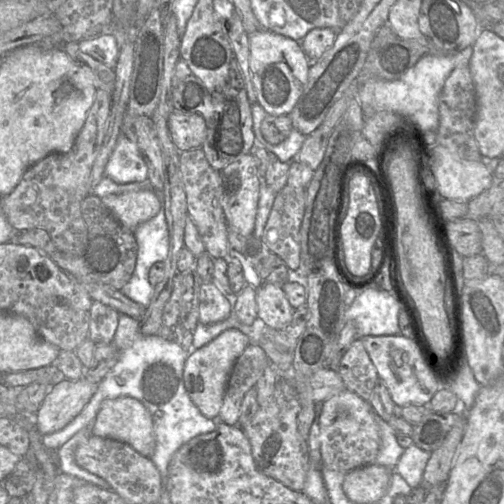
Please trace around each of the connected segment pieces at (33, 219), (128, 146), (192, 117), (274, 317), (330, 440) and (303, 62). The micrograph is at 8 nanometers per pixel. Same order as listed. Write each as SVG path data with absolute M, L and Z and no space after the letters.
M97 89L86 120L71 150L51 153L29 167L14 190L1 199L1 207L11 227L18 231L42 228L62 252L79 254L87 238L80 204L89 194L89 180L94 161L104 140L112 107L112 94Z
M122 133L106 164L105 176L118 183L148 180L147 166L137 145Z
M171 112L167 125L170 138L179 152L201 147L207 135L206 122L200 114Z
M267 284L257 288L257 317L274 330L283 330L291 321L294 308L289 303L282 285Z
M344 389L322 402L319 424L320 453L325 468L348 473L355 468L374 464L380 447L380 435L374 410L368 401Z
M259 29L249 34L249 67L251 80L257 103L269 115L288 115L308 80L310 60L301 47L301 41L296 41L281 34L266 29Z

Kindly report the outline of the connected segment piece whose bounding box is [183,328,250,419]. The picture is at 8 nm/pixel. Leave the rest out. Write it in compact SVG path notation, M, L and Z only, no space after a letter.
M231 328L208 344L189 352L183 370L184 386L192 402L206 418L212 419L219 415L233 364L249 343L247 335Z

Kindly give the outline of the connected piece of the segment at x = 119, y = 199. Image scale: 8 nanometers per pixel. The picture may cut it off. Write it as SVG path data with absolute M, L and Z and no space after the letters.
M148 190L110 194L100 198L113 216L131 230L154 217L160 209L157 195Z

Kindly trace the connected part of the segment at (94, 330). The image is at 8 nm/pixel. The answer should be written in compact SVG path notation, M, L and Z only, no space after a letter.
M93 301L90 309L88 338L96 345L112 343L118 327L120 313L99 301Z

